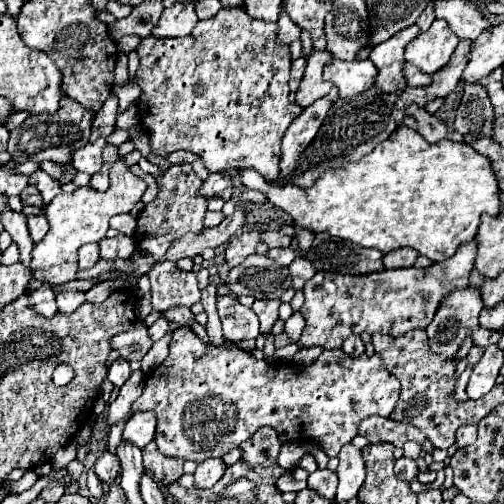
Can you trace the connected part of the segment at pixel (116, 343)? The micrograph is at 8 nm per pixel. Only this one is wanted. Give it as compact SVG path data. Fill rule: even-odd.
M132 324L126 332L120 332L112 338L112 348L116 348L126 360L140 360L142 354L150 350L150 346L152 340L142 324Z

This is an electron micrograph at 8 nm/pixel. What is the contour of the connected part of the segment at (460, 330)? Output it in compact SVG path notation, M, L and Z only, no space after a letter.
M462 288L462 290L454 290L450 296L446 296L442 302L440 302L440 308L434 316L434 320L428 324L426 328L426 334L428 334L428 340L430 340L430 350L438 356L444 356L444 358L454 358L456 352L460 350L462 342L466 340L466 336L470 336L474 340L476 346L490 346L490 344L496 344L498 342L498 332L496 330L486 330L478 324L478 314L482 310L482 298L478 294L478 290L474 288Z

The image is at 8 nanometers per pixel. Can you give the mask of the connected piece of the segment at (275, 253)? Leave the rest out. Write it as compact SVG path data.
M270 248L268 258L272 258L278 266L288 266L296 258L296 254L292 252L292 248Z

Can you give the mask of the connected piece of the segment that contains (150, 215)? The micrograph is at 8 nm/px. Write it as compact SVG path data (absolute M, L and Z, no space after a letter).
M142 158L138 166L156 178L158 196L150 204L146 204L144 210L138 214L136 230L134 230L134 244L138 252L150 254L154 260L160 260L176 238L184 236L186 232L200 232L204 228L202 218L204 218L204 212L208 210L208 200L200 196L202 180L196 176L196 172L192 170L188 162L172 164L168 170L162 170L160 166Z

